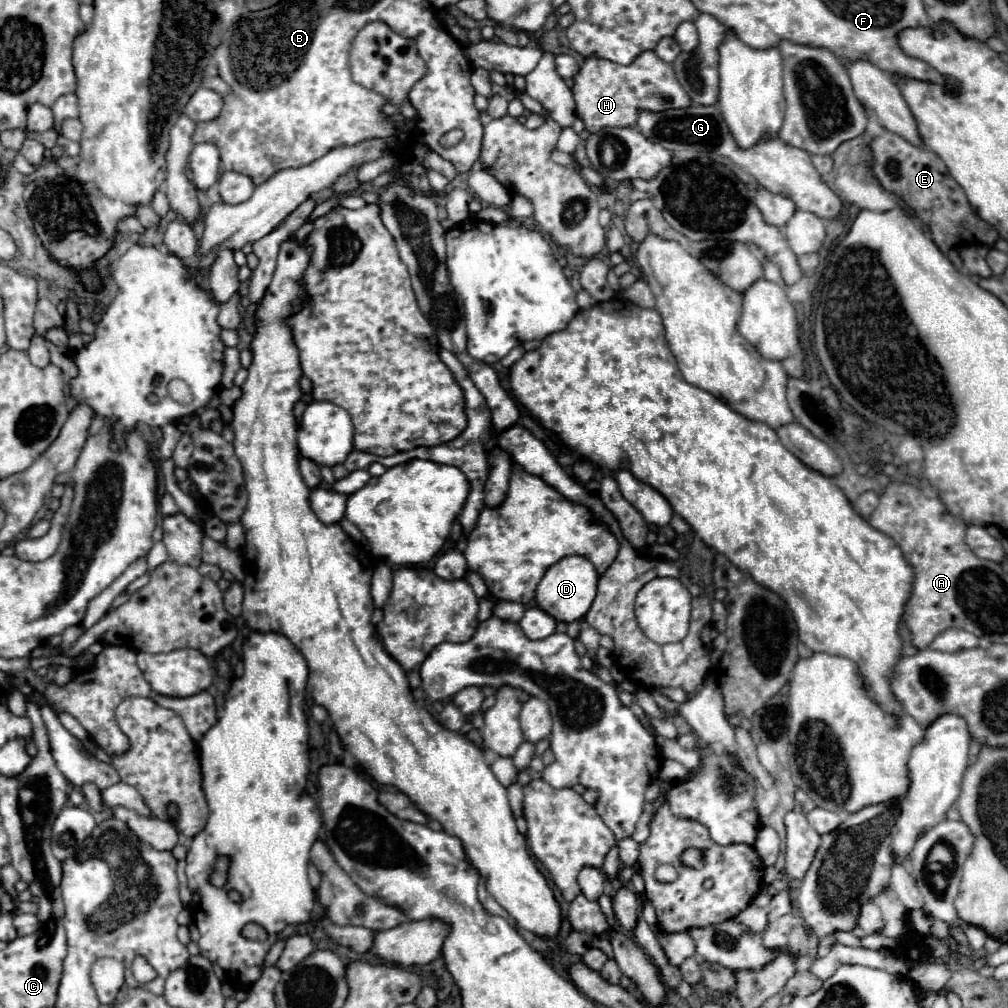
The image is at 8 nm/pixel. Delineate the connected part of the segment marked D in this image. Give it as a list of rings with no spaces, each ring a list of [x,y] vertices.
[[[566,556],[560,562],[552,564],[544,578],[540,580],[536,588],[536,604],[542,608],[546,614],[550,614],[558,622],[574,622],[586,616],[594,596],[596,596],[596,584],[598,584],[598,574],[596,568],[590,560],[582,556]]]

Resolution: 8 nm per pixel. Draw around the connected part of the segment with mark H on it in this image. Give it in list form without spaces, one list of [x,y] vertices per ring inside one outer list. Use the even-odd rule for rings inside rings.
[[[652,50],[642,52],[630,66],[602,58],[586,58],[580,72],[574,76],[572,94],[576,100],[576,114],[582,118],[588,132],[598,132],[608,126],[632,126],[638,108],[662,112],[690,106],[690,96],[678,84],[672,66],[662,62]]]

